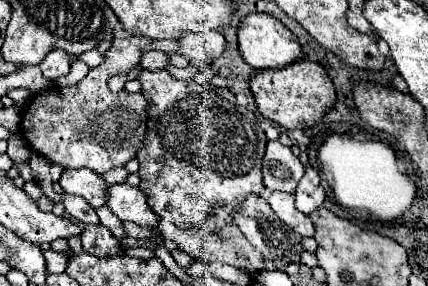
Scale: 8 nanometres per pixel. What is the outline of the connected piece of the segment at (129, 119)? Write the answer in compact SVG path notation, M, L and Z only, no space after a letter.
M124 37L124 39L114 39L112 47L104 53L104 63L96 69L90 69L90 73L78 81L72 87L58 87L52 89L50 93L40 93L34 95L32 103L28 105L28 109L22 115L22 135L26 137L26 141L30 143L30 147L34 151L38 151L40 155L44 155L48 161L52 163L60 163L64 169L80 169L80 167L88 167L94 173L106 173L108 169L114 167L124 167L130 159L136 157L138 149L142 147L144 135L146 135L146 99L142 97L142 93L112 93L108 88L108 80L121 73L128 74L130 69L134 69L142 55L146 51L164 51L168 55L178 53L178 43L176 41L154 41L148 37Z

